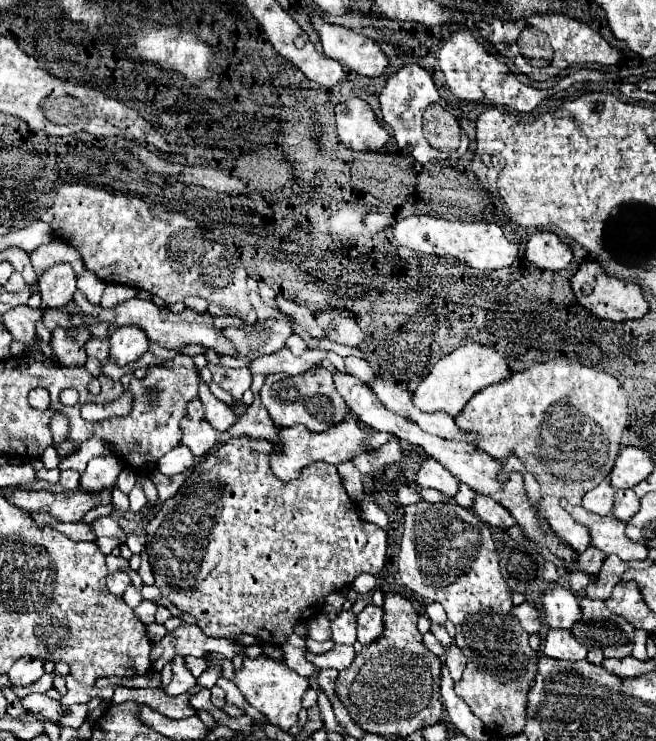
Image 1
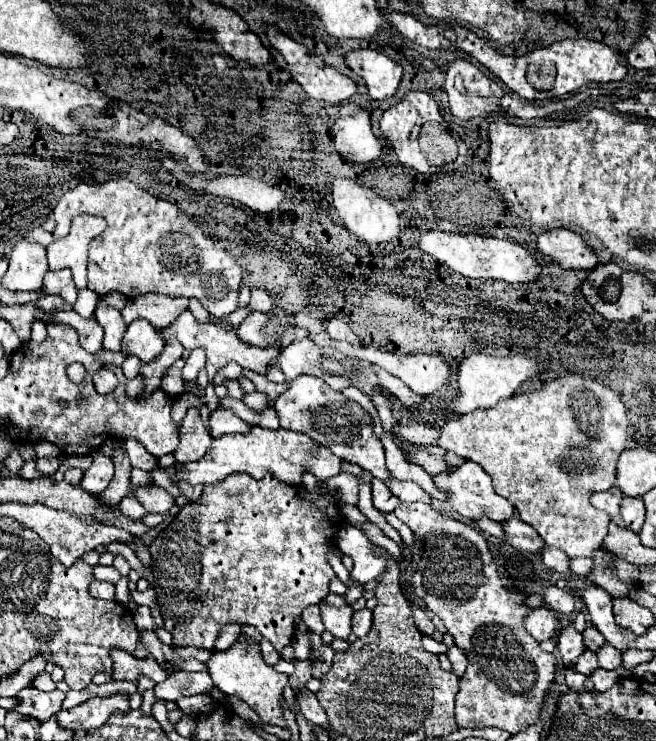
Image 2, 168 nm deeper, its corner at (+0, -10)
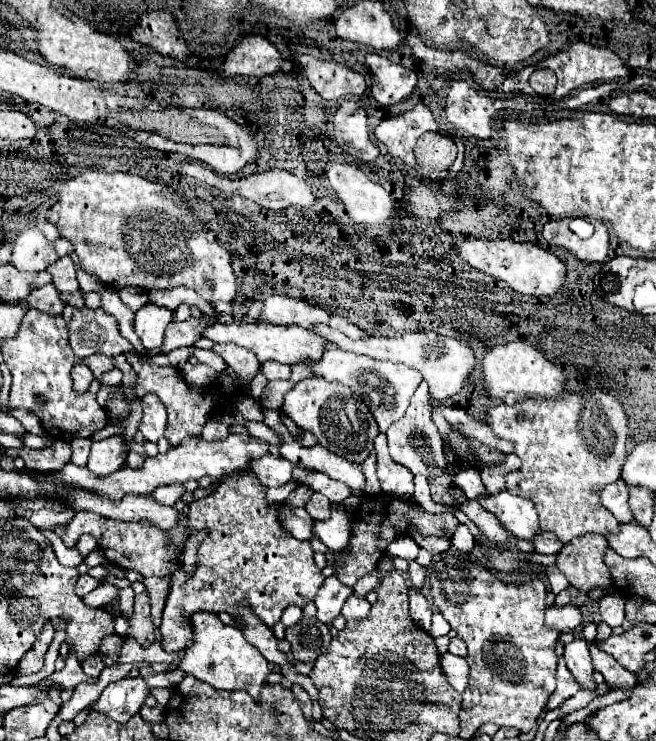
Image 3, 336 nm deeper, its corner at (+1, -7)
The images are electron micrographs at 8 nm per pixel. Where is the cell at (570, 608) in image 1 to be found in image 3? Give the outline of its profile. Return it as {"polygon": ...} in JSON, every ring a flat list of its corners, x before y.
{"polygon":[[574,638,570,644,564,646,566,652,564,652,564,660,566,660,566,666,568,670,576,676,576,680,584,686,584,688,590,688,594,690,596,688,596,682,592,678,592,660,590,660,590,652,588,652,588,642,584,638]]}

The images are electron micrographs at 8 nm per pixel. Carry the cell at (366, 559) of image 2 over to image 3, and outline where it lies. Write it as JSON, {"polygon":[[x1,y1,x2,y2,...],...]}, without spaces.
{"polygon":[[328,576,326,584,318,590,314,604,318,608,316,618,324,624,332,624,334,618,340,616,344,602,350,598,350,588,338,580,338,576]]}

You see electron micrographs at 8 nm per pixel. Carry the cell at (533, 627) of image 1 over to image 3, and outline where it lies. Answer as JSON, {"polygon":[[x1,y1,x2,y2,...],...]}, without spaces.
{"polygon":[[550,606,546,608,546,628,556,630,556,632,564,632,564,630,572,630,578,624,582,624,582,614,578,608,574,606]]}

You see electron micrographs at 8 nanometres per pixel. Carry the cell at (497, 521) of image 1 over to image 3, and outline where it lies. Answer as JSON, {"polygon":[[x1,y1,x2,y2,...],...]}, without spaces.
{"polygon":[[538,532,532,538,536,554,558,554,562,550,562,542,550,532]]}

